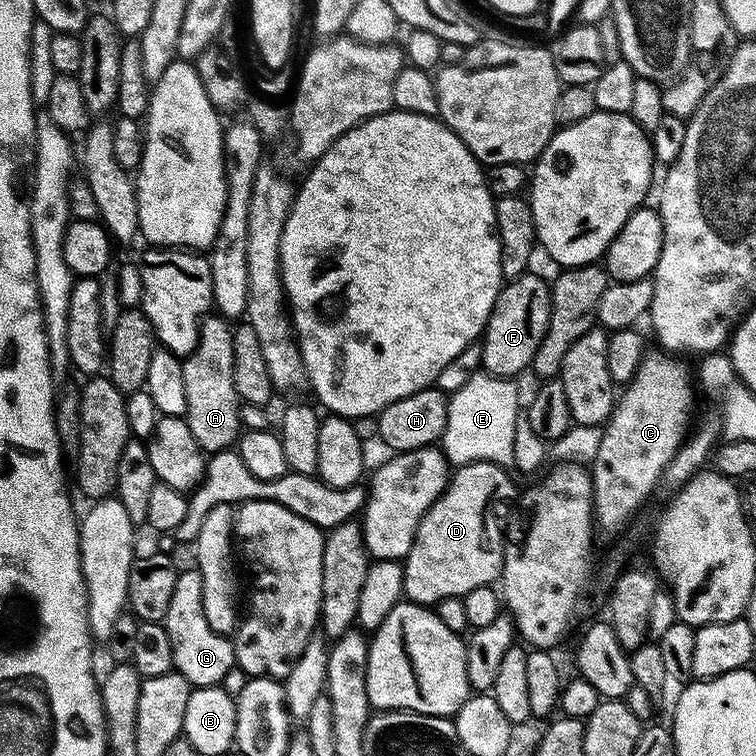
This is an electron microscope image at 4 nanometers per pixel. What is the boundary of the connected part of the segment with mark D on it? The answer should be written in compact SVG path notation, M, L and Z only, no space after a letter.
M449 483L442 498L420 521L414 546L404 565L404 595L413 604L439 606L443 600L458 600L474 590L495 585L504 575L504 550L506 539L492 504L504 500L504 488L500 484Z

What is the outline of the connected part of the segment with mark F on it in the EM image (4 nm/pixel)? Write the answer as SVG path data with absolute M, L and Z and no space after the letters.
M532 275L519 276L518 279L505 283L500 290L500 297L482 337L483 371L489 376L510 380L520 378L524 371L527 373L538 354L538 346L542 346L542 338L546 338L546 330L550 330L554 292L553 289L548 289L548 284L542 277Z

